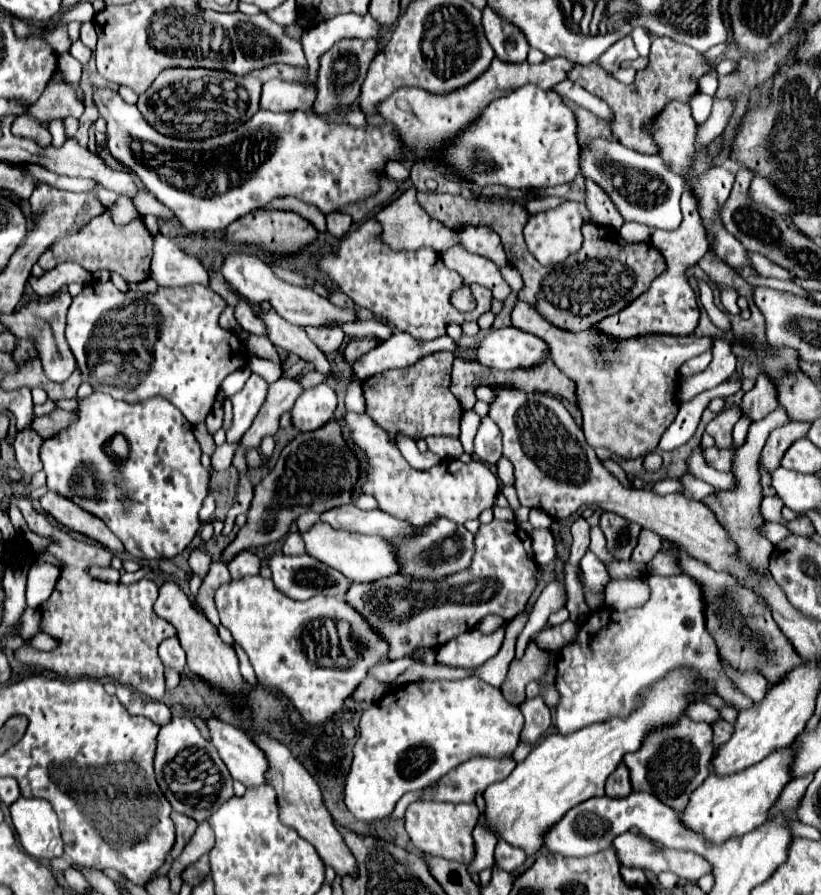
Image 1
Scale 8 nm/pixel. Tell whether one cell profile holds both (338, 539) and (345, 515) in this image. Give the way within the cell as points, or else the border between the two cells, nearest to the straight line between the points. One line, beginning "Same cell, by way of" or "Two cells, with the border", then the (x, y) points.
Two cells, with the border (320, 521), (329, 524), (335, 529), (352, 531), (359, 535), (381, 537), (394, 544)

